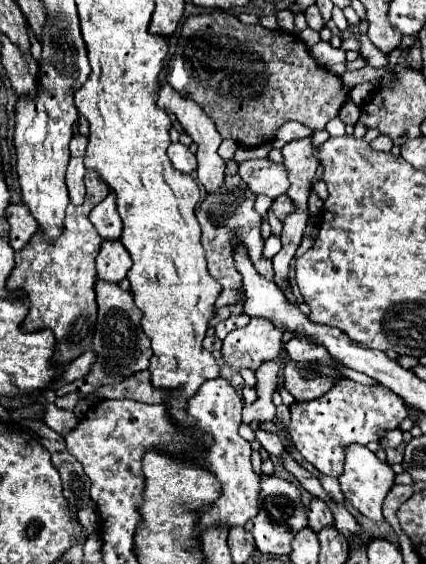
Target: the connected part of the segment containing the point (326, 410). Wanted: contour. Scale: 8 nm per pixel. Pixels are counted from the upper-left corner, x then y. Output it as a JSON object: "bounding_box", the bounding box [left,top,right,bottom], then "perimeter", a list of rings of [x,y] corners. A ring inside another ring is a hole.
{"bounding_box":[288,378,408,476],"perimeter":[[[340,378],[320,398],[312,402],[294,402],[290,406],[292,422],[288,432],[296,450],[322,474],[338,476],[344,468],[342,448],[358,442],[368,444],[380,440],[388,430],[394,430],[408,414],[402,398],[392,394],[384,386],[362,386],[350,378]],[[298,424],[298,426],[296,426]]]}

